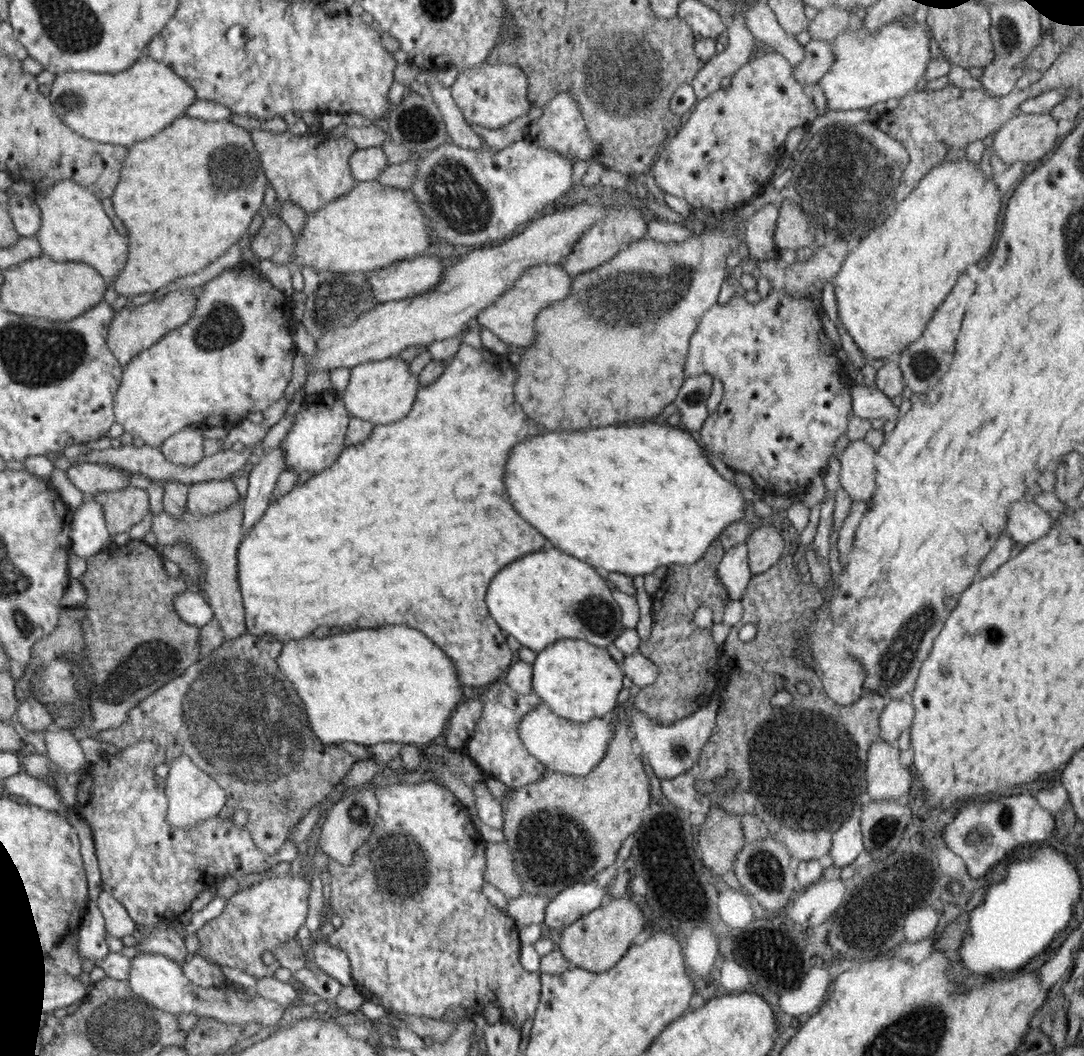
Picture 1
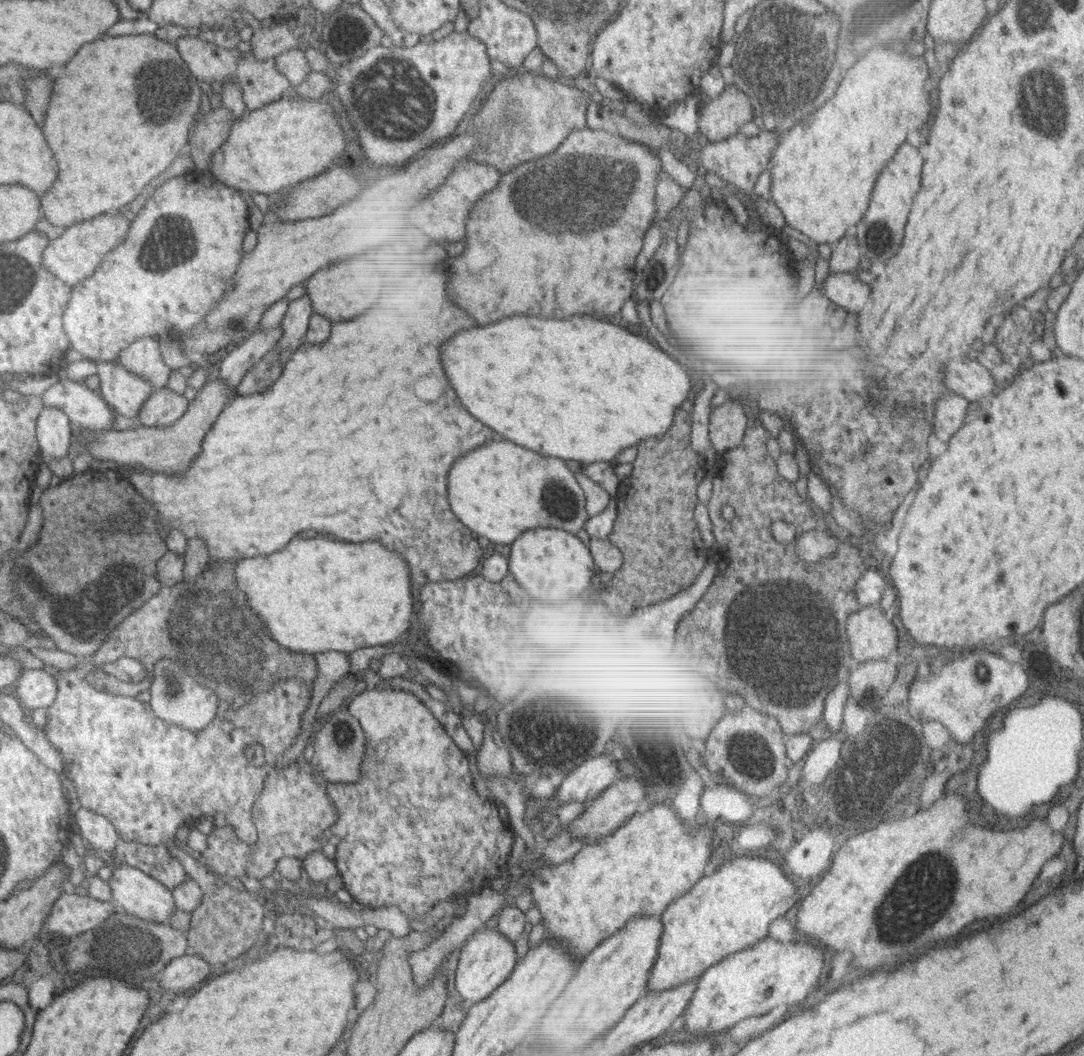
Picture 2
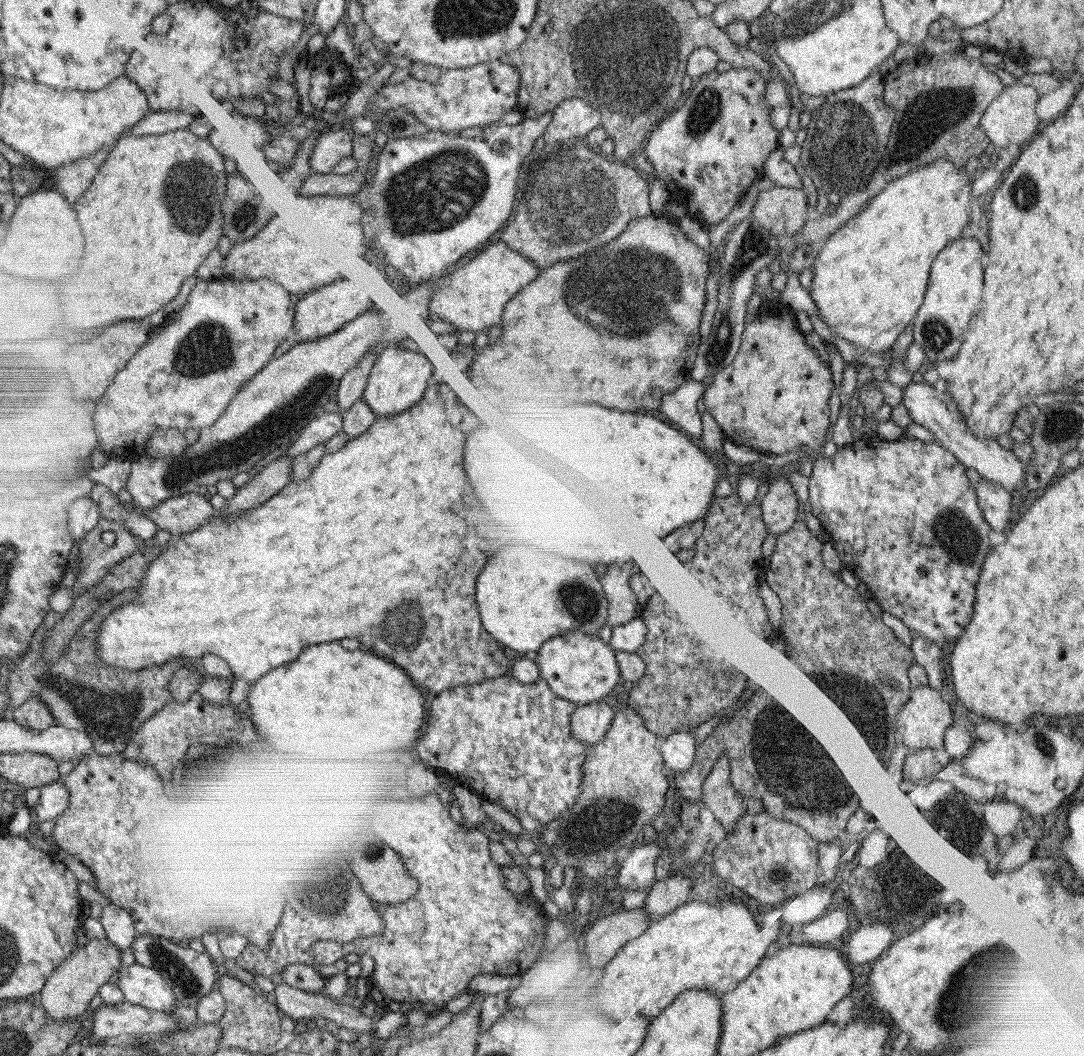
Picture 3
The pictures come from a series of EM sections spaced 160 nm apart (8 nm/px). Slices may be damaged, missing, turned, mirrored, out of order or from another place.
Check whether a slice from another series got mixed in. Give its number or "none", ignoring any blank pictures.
none

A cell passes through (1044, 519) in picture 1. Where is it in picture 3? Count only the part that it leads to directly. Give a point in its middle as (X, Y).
(935, 410)

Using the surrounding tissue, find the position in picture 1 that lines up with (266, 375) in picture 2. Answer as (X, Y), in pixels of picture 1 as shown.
(301, 462)

